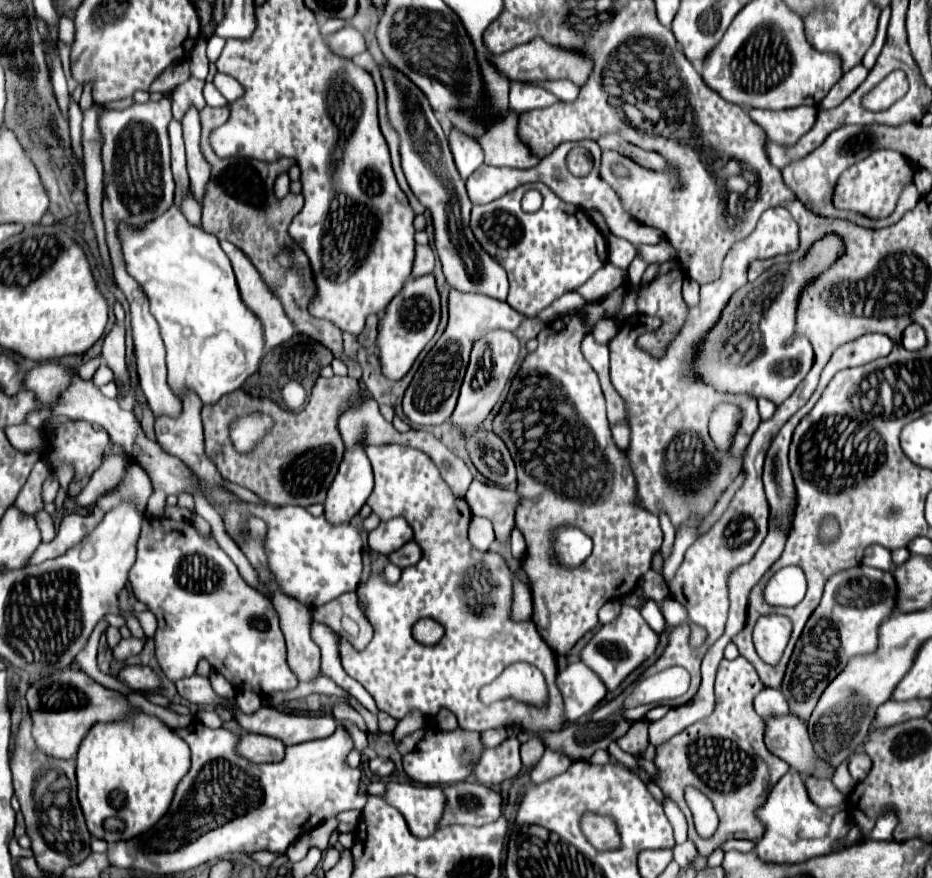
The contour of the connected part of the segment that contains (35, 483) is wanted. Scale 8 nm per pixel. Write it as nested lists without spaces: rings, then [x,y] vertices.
[[[40,460],[40,462],[32,468],[32,472],[30,472],[26,484],[24,484],[24,488],[20,490],[20,494],[18,494],[18,498],[16,498],[16,506],[18,506],[22,512],[34,514],[34,512],[38,512],[38,510],[44,508],[40,492],[42,492],[42,484],[44,484],[44,480],[50,476],[50,472],[52,472],[52,470],[50,470],[50,466],[48,466],[44,460]]]

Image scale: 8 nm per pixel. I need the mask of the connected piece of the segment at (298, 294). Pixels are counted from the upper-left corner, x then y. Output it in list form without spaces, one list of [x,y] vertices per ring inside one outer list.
[[[206,106],[200,112],[200,122],[202,122],[200,148],[202,148],[204,158],[208,160],[208,164],[212,164],[212,184],[208,184],[208,196],[204,196],[204,204],[202,204],[202,228],[206,232],[218,236],[218,240],[228,240],[236,248],[240,248],[250,258],[254,268],[258,268],[264,284],[268,284],[268,288],[272,288],[272,294],[284,304],[284,312],[292,320],[292,324],[296,324],[296,330],[300,334],[310,336],[312,340],[324,344],[326,348],[330,348],[334,352],[336,358],[342,358],[348,364],[348,360],[342,356],[342,336],[340,336],[342,332],[332,322],[318,320],[318,318],[310,316],[310,312],[308,312],[308,302],[312,300],[312,270],[310,270],[310,262],[308,262],[306,254],[288,236],[288,224],[302,210],[304,200],[302,200],[302,196],[286,196],[282,200],[274,198],[274,180],[278,178],[280,172],[288,172],[290,166],[294,166],[296,162],[294,160],[256,162],[256,160],[250,160],[250,158],[218,158],[214,154],[214,150],[210,148],[210,144],[208,144],[208,132],[218,128],[226,120],[228,120],[228,106],[222,106],[222,108]]]

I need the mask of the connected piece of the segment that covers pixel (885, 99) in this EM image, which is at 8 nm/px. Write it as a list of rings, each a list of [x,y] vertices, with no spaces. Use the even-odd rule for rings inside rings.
[[[892,72],[888,74],[874,90],[864,98],[864,106],[870,110],[886,110],[890,108],[896,100],[900,100],[908,92],[908,78],[906,74]]]

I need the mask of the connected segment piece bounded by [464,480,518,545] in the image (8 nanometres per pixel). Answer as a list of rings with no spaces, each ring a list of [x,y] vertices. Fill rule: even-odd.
[[[472,480],[464,500],[468,502],[474,516],[486,516],[494,520],[495,537],[506,545],[510,530],[514,528],[514,508],[518,504],[518,494],[502,490],[498,486],[488,486],[480,480]]]

